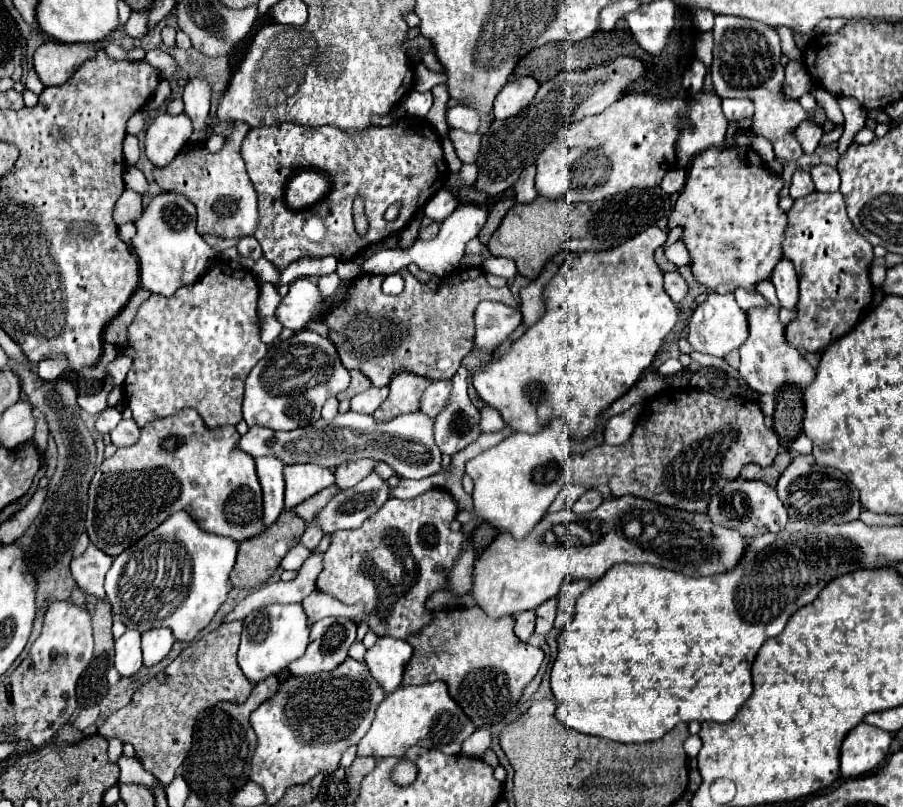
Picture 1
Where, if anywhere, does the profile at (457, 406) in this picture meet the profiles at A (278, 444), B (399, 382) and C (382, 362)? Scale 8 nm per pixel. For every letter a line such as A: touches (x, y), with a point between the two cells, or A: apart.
A: touches (434, 438)
B: apart
C: touches (455, 371)

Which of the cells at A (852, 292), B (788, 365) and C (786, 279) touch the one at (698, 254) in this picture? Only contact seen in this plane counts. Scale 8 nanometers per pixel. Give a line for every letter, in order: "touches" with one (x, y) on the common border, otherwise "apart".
A: touches (783, 234)
B: touches (760, 281)
C: touches (775, 266)

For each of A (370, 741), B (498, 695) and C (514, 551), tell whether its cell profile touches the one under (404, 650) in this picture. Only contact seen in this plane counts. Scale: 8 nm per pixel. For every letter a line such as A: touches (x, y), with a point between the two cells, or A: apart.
A: touches (395, 689)
B: touches (409, 659)
C: apart

